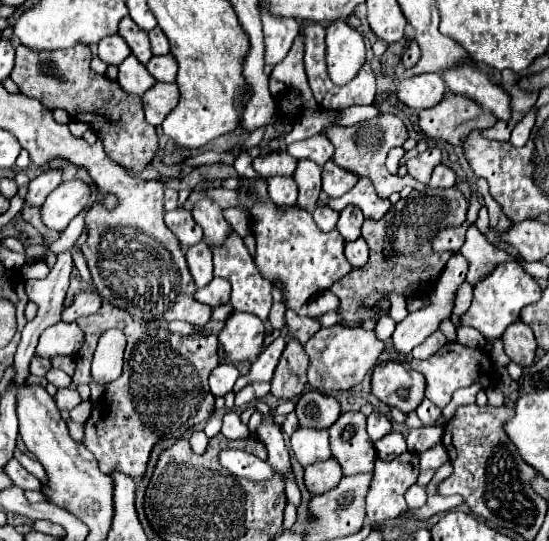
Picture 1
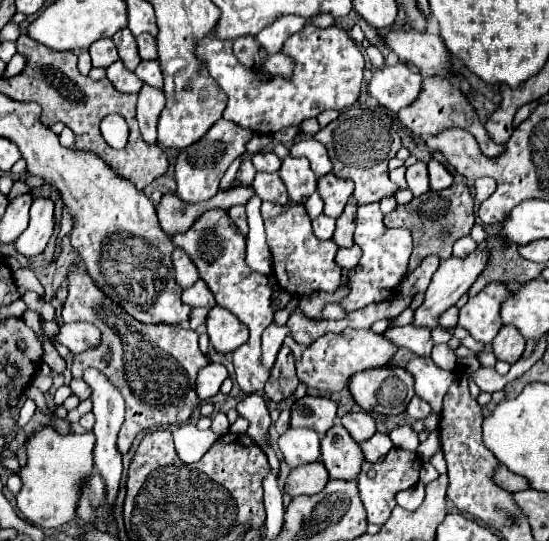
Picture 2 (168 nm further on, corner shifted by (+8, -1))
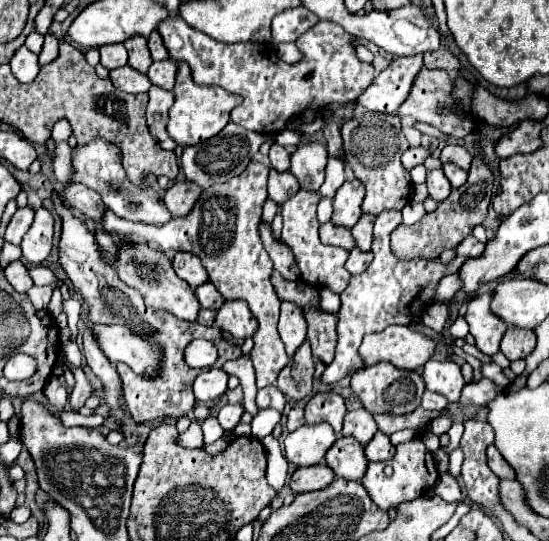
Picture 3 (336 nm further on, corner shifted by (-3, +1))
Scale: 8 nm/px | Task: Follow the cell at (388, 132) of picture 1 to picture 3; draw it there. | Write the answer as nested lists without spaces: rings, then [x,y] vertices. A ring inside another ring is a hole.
[[[364,113],[362,117],[354,117],[344,123],[342,139],[346,163],[366,187],[362,211],[370,215],[380,215],[388,209],[402,211],[412,195],[412,179],[400,163],[402,153],[408,149],[408,139],[400,129],[400,117],[386,113]]]

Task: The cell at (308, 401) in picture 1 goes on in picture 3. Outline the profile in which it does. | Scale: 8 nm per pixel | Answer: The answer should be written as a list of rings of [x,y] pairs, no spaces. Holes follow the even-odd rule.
[[[316,393],[306,405],[306,423],[330,423],[334,433],[340,435],[342,419],[346,415],[344,399],[338,393]]]

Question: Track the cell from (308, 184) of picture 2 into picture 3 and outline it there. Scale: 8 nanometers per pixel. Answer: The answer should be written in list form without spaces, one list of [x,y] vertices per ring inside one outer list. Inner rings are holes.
[[[320,143],[300,145],[292,153],[290,161],[292,161],[290,173],[300,181],[300,187],[318,191],[324,181],[324,169],[328,161],[326,145],[320,145]]]

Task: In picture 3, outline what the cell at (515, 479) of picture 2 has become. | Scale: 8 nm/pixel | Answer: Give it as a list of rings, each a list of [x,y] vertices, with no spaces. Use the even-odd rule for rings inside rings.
[[[490,445],[488,447],[488,467],[500,477],[500,479],[504,479],[504,477],[516,477],[514,473],[512,473],[512,467],[504,461],[504,457],[498,453],[498,449],[494,447],[494,445]]]

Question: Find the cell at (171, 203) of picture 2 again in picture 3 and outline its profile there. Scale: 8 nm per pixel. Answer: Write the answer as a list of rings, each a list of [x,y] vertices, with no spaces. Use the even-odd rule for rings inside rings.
[[[180,181],[180,183],[174,183],[170,189],[166,189],[164,205],[172,213],[172,217],[184,217],[190,213],[198,195],[200,195],[200,187],[196,183]]]

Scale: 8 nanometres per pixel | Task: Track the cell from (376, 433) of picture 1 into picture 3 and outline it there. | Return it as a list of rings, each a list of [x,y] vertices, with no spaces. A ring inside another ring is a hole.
[[[366,409],[346,413],[344,429],[342,429],[344,437],[354,437],[360,445],[366,445],[376,431],[378,431],[376,423],[372,421],[372,415]]]

